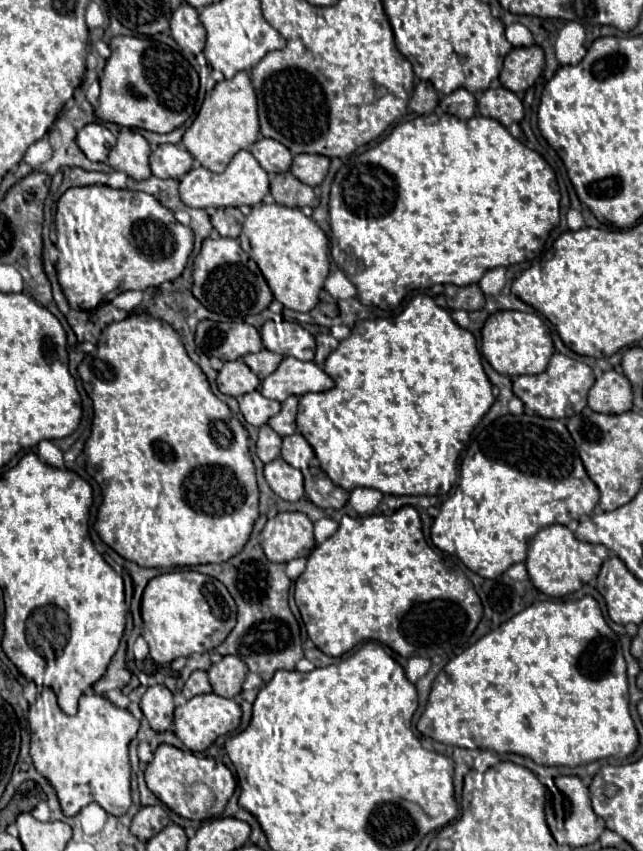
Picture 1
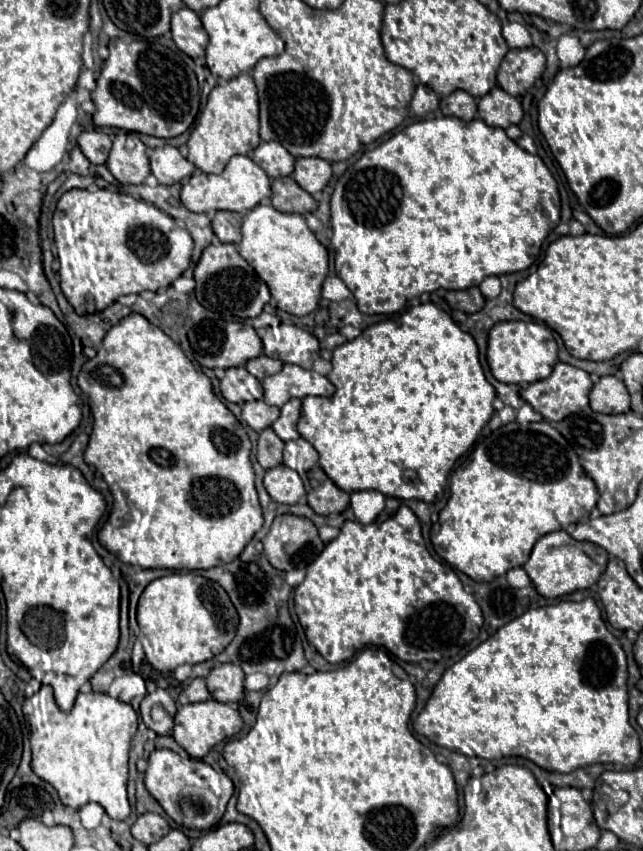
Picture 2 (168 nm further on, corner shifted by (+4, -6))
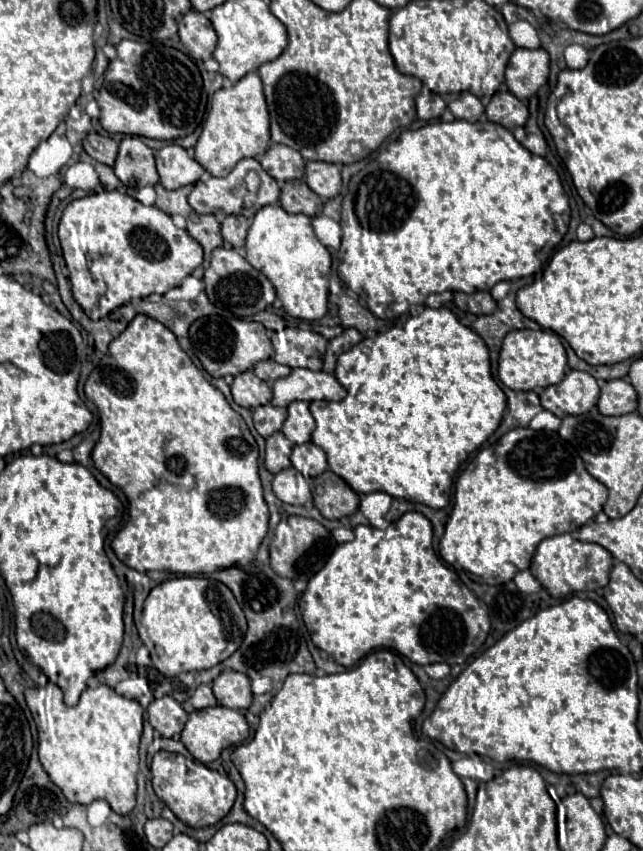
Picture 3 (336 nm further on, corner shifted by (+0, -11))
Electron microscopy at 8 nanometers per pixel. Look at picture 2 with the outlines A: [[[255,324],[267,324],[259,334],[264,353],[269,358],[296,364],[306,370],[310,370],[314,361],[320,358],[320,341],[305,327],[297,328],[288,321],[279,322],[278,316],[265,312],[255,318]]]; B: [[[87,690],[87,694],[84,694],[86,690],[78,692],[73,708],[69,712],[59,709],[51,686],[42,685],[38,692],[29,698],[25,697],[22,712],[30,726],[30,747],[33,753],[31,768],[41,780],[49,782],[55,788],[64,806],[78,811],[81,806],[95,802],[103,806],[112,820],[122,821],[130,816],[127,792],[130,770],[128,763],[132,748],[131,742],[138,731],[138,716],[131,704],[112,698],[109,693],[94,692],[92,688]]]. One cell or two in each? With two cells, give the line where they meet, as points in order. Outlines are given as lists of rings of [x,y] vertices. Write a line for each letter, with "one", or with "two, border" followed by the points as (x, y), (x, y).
A: one
B: one

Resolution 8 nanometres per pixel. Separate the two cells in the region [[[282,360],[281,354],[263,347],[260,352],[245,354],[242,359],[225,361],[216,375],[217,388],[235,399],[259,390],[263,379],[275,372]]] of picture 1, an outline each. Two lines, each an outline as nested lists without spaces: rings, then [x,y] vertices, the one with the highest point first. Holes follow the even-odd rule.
[[[263,347],[260,352],[245,354],[242,359],[251,372],[262,382],[269,374],[277,370],[279,363],[283,360],[283,356],[270,352],[270,350]]]
[[[243,359],[225,361],[216,377],[217,388],[223,394],[233,396],[235,399],[259,390],[261,383],[259,378],[245,365]]]

